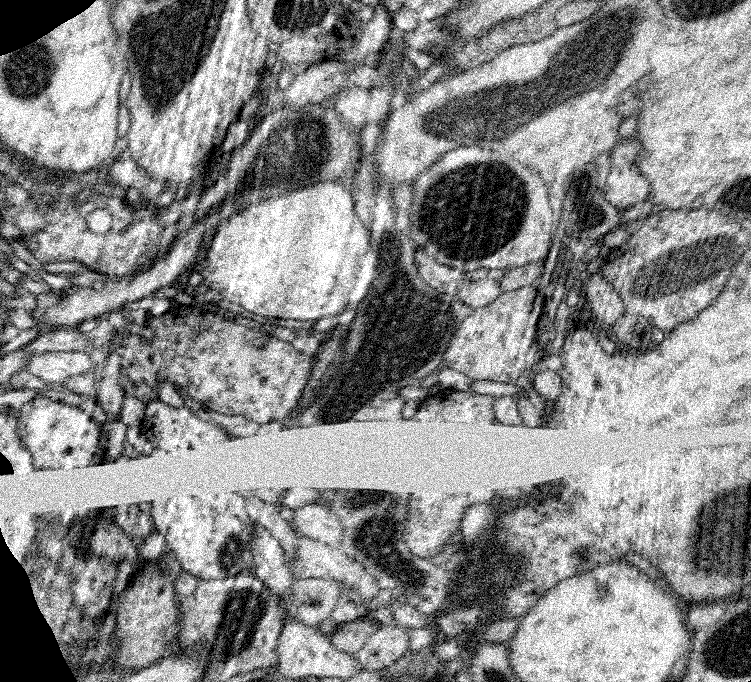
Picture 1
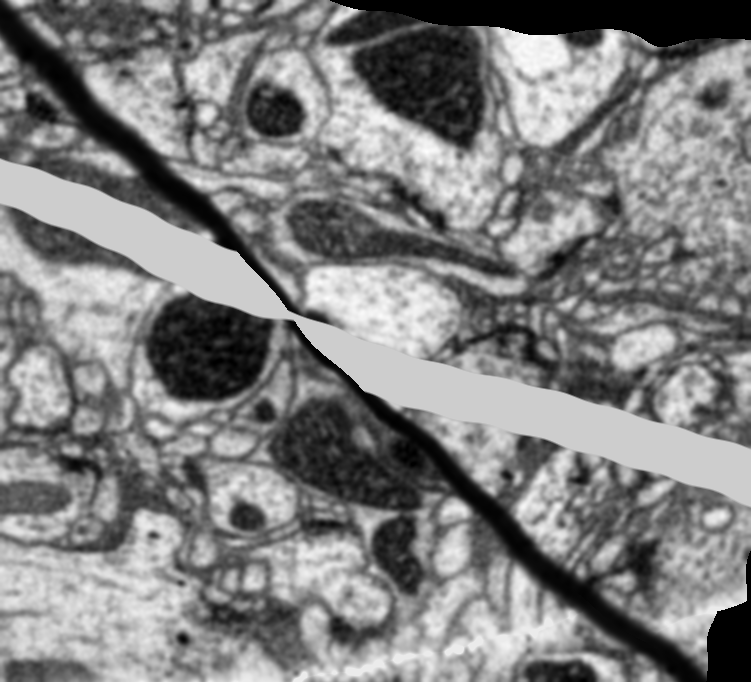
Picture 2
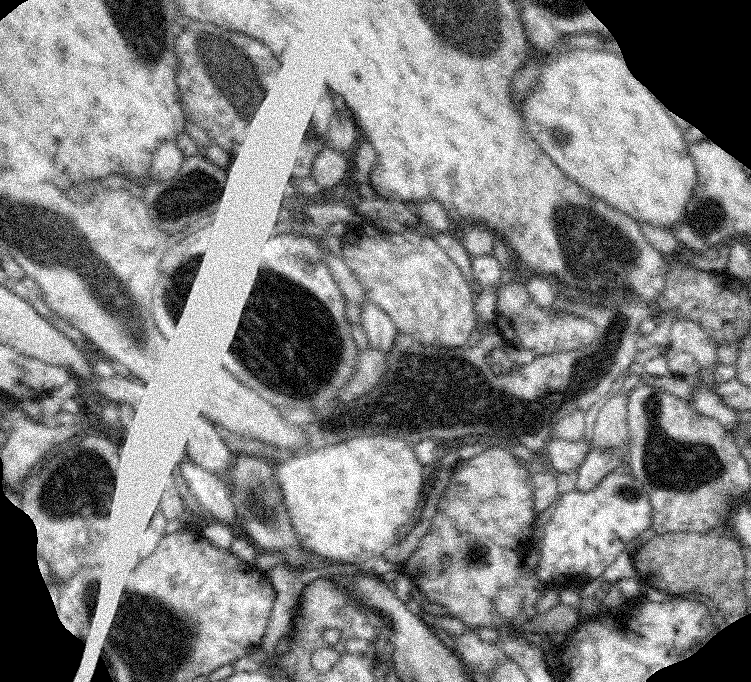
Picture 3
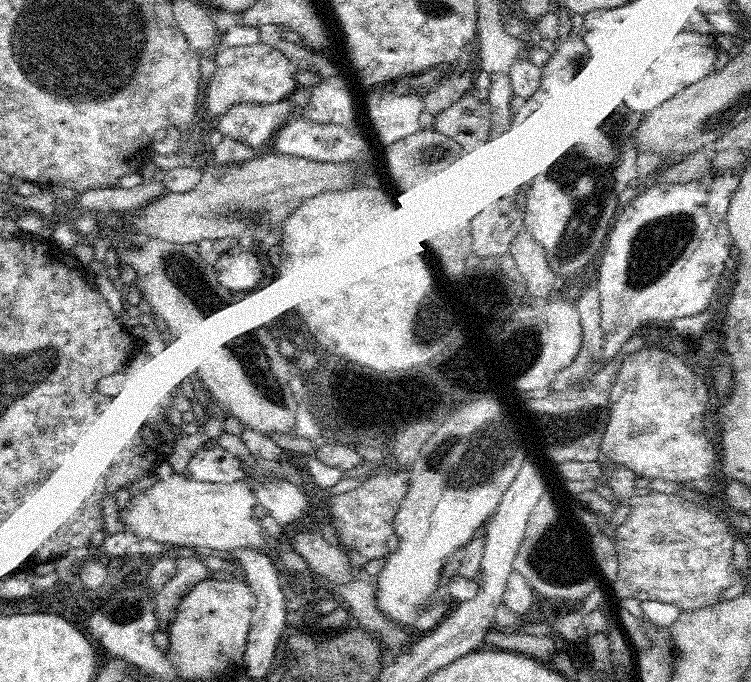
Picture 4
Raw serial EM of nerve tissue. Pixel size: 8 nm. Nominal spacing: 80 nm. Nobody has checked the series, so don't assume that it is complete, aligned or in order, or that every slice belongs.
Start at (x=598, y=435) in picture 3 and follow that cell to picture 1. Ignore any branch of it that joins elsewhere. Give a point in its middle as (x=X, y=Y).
(x=317, y=560)

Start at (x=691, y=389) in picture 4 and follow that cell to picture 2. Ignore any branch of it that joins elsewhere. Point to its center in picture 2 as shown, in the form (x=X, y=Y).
(x=43, y=403)

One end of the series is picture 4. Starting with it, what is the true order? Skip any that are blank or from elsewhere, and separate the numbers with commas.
4, 2, 1, 3

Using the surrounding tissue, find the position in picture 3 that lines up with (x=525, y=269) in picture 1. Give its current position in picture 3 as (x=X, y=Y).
(x=324, y=257)

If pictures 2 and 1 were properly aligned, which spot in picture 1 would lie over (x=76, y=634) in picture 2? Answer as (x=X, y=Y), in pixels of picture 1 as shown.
(x=698, y=476)

